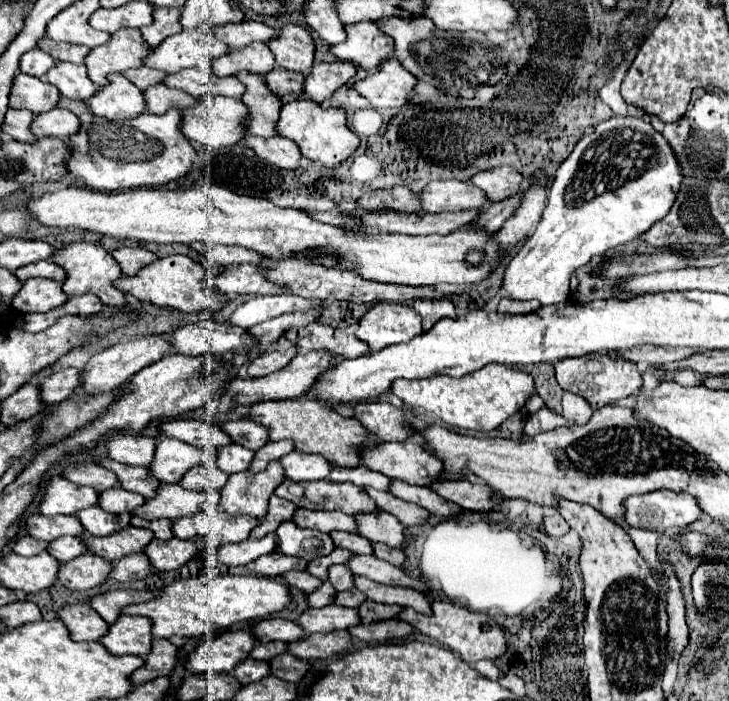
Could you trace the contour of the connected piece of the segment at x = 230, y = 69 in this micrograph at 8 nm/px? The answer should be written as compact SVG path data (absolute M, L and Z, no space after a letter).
M252 42L242 50L232 50L226 58L218 58L212 62L212 72L216 76L234 76L240 70L248 70L254 74L266 74L274 68L274 54L262 42Z

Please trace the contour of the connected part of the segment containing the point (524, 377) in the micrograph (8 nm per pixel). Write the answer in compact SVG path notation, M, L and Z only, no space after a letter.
M488 364L462 378L436 376L426 380L396 380L392 392L404 400L406 406L420 406L430 414L436 414L448 426L458 430L482 430L492 432L500 428L504 420L516 414L528 398L534 394L534 380L528 372L508 368L504 364Z

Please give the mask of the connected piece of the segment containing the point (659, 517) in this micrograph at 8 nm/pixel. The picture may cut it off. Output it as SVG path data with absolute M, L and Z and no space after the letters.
M670 490L630 496L624 506L630 526L654 532L684 530L702 516L702 508L692 494L676 494Z

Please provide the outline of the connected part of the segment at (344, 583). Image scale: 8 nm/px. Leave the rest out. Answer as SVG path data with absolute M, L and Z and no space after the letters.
M344 564L332 566L332 568L328 570L328 580L332 582L332 586L334 586L338 592L340 592L340 590L350 590L350 588L354 586L352 578L354 578L354 574L352 574Z

